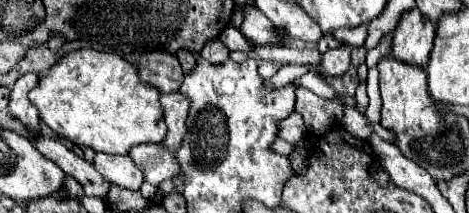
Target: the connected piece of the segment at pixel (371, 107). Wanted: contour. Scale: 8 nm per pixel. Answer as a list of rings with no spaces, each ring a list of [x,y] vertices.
[[[372,69],[368,71],[368,97],[370,97],[370,103],[364,111],[364,117],[368,119],[370,125],[378,125],[382,101],[380,101],[380,91],[378,91],[378,73],[372,71]]]

